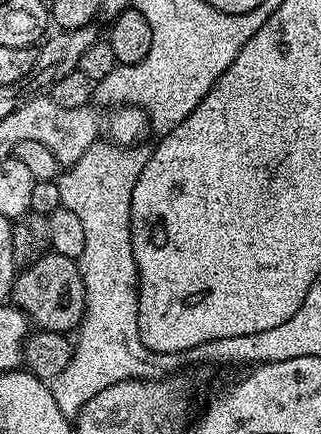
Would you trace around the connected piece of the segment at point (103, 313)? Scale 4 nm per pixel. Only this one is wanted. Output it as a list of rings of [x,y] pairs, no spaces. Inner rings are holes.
[[[97,142],[82,154],[78,162],[67,170],[61,171],[58,177],[60,186],[60,203],[65,208],[74,210],[78,218],[82,218],[82,227],[86,229],[86,250],[82,250],[79,258],[80,273],[86,290],[84,316],[74,336],[74,347],[70,366],[58,374],[58,378],[50,381],[54,394],[54,402],[58,402],[58,410],[69,418],[74,418],[94,398],[94,394],[102,394],[106,386],[114,386],[114,382],[123,380],[145,380],[147,376],[159,375],[162,370],[179,366],[180,360],[174,354],[153,354],[142,342],[138,334],[138,294],[140,276],[136,273],[134,250],[132,249],[132,199],[134,198],[134,182],[138,182],[138,174],[142,174],[142,166],[146,166],[149,149],[144,146],[121,146],[116,142]]]

